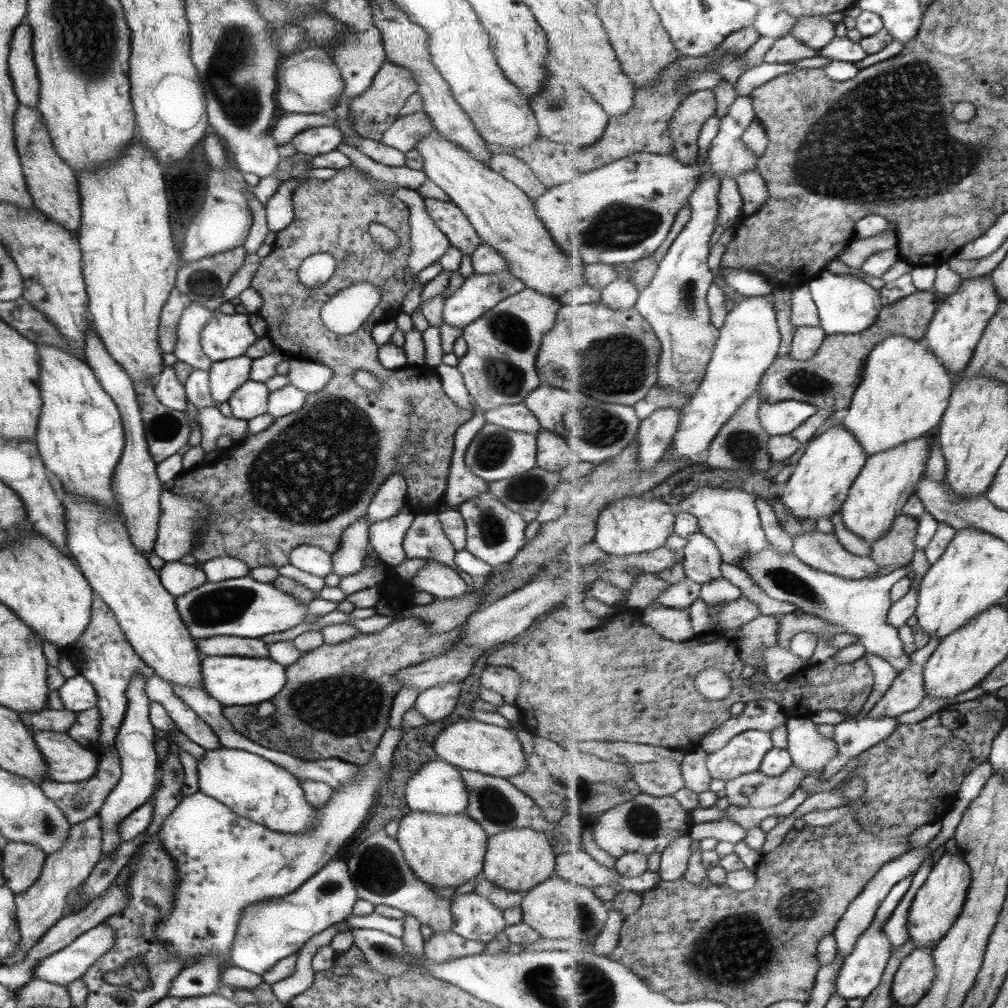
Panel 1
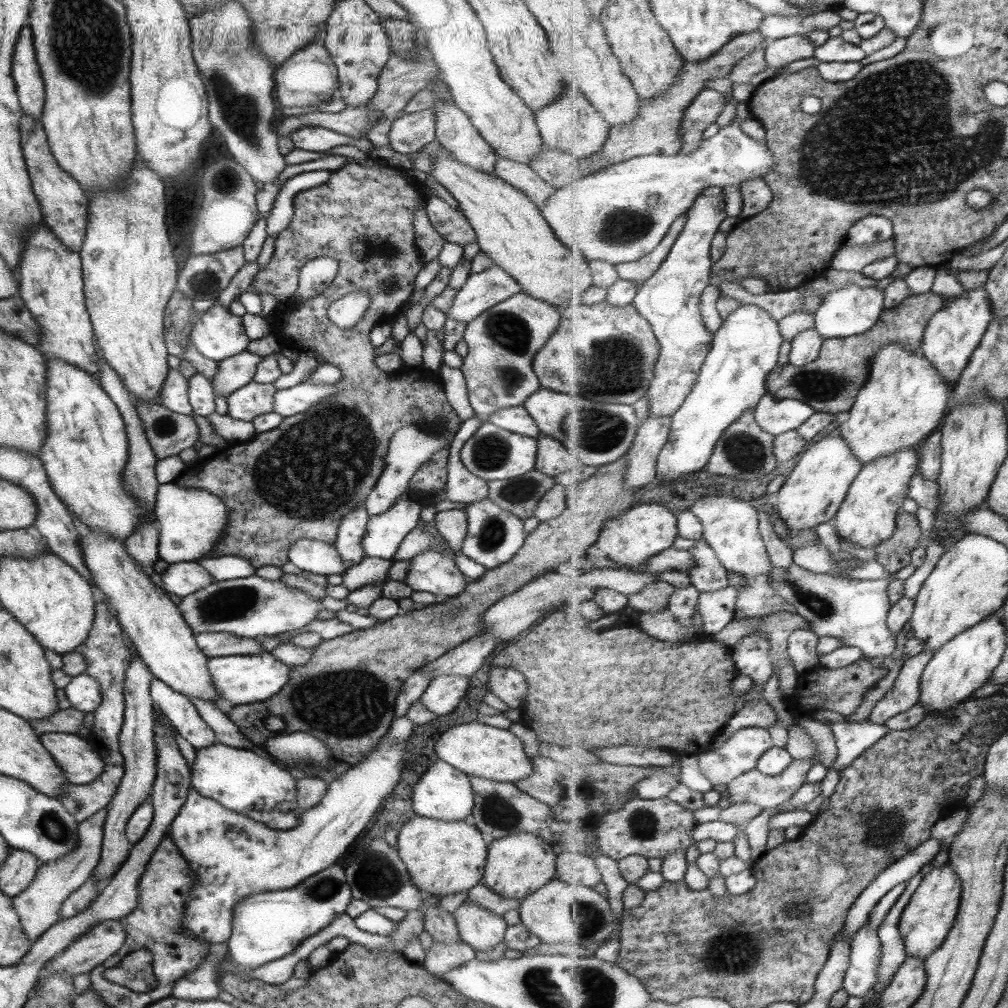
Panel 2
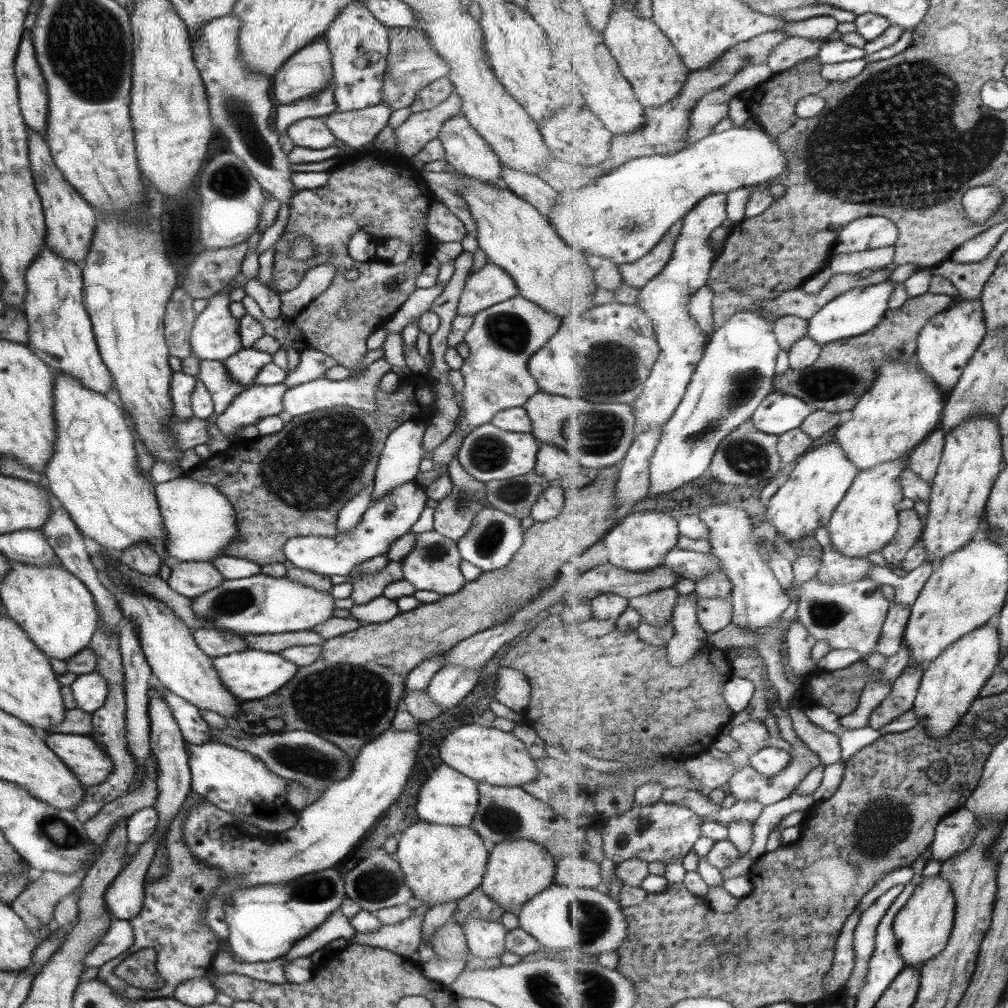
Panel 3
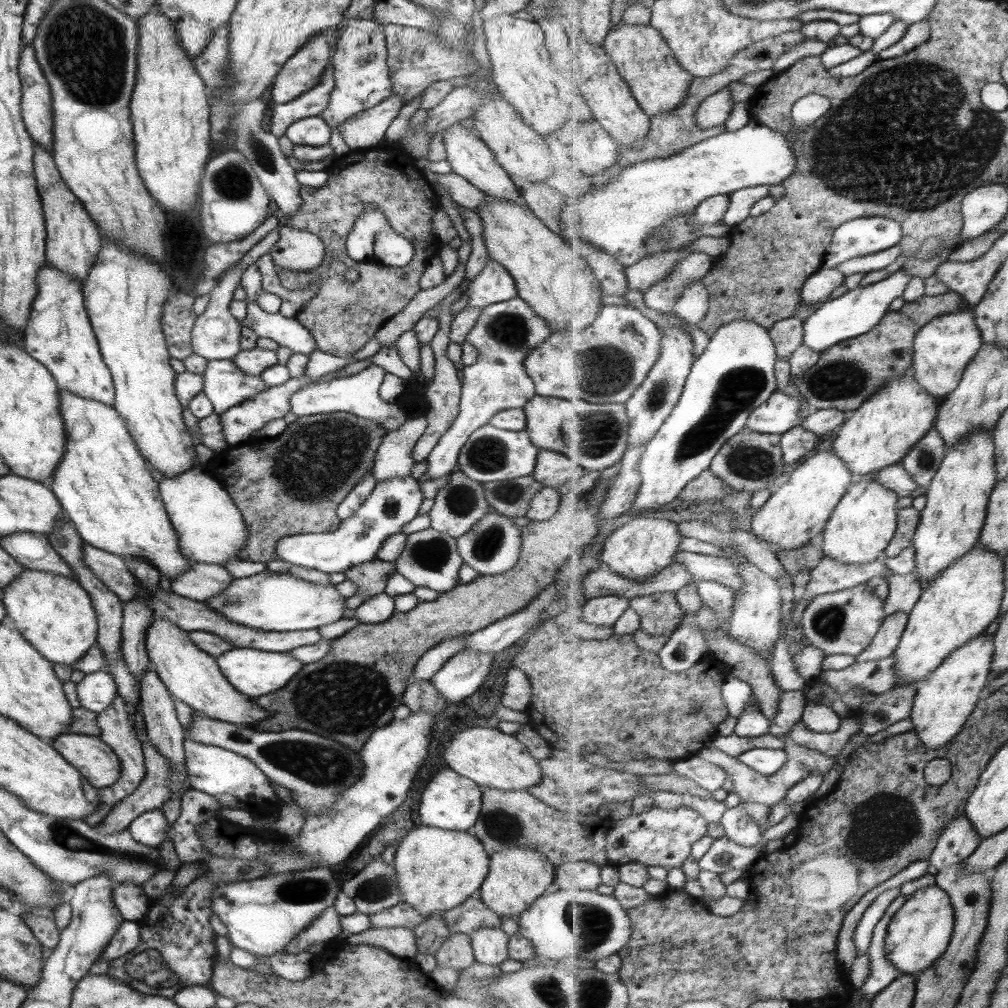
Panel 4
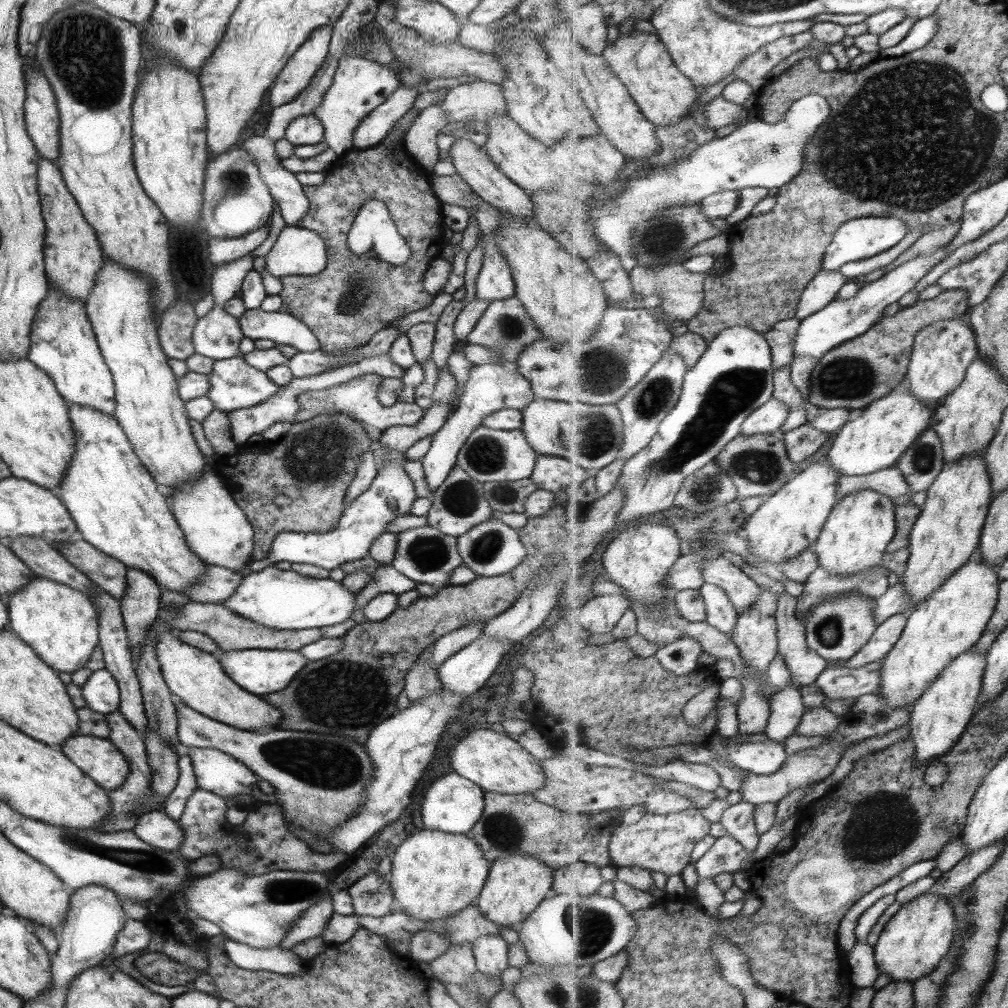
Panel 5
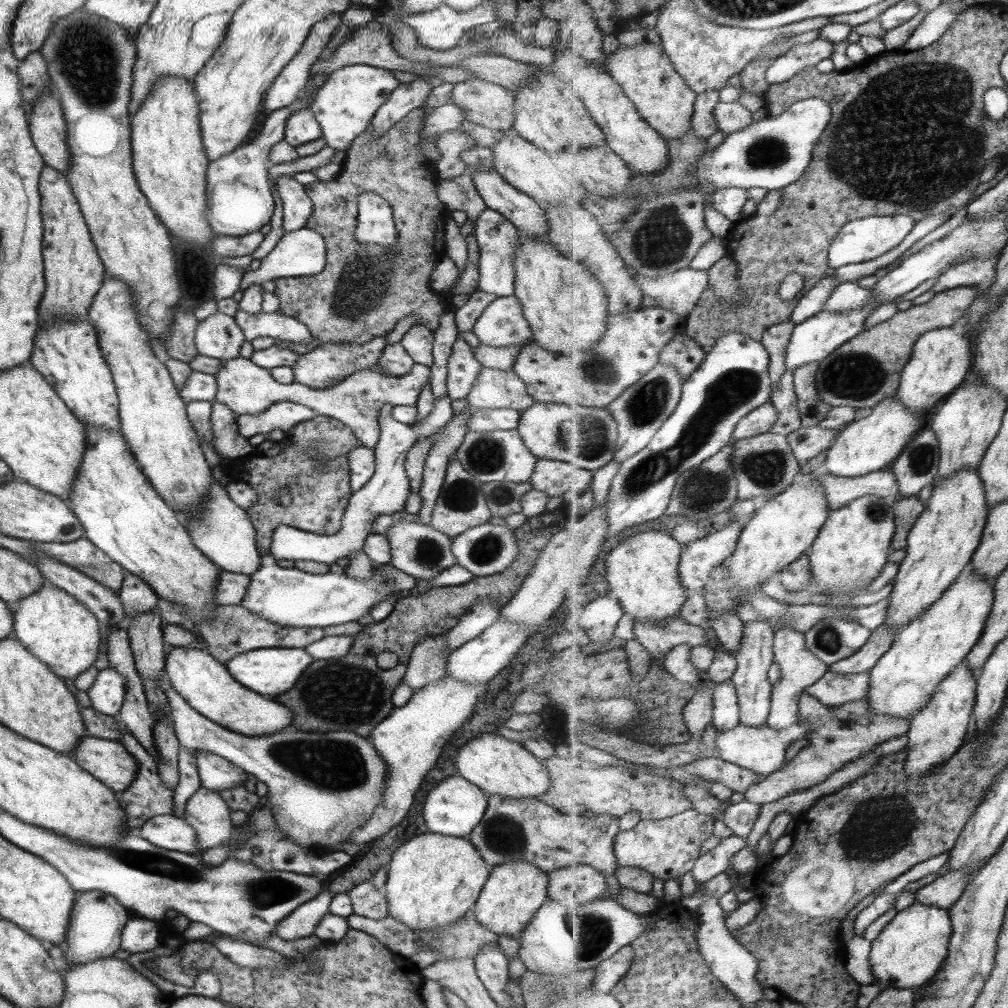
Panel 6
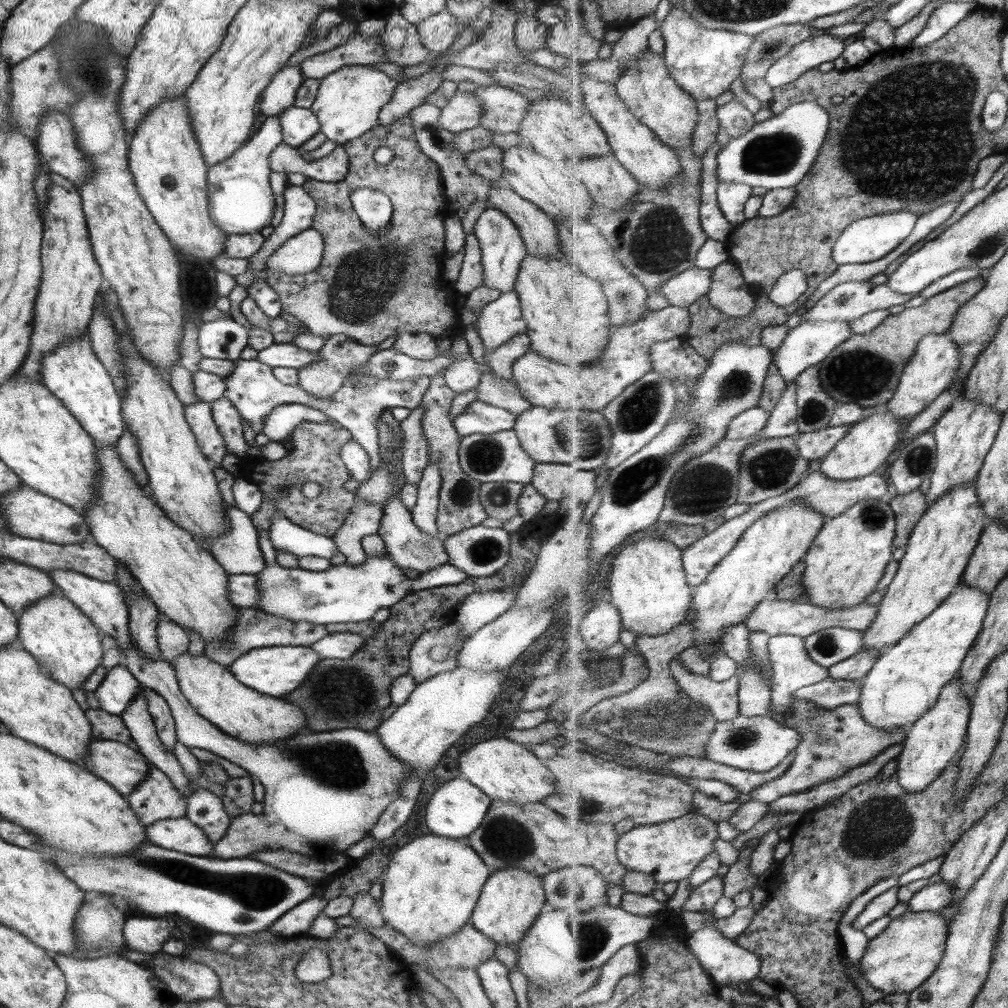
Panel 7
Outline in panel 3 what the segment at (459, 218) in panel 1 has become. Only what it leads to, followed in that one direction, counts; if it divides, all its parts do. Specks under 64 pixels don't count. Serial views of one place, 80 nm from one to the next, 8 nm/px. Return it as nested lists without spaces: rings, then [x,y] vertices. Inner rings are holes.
[[[436,200],[429,205],[427,214],[426,232],[438,242],[460,241],[467,233],[463,223]]]

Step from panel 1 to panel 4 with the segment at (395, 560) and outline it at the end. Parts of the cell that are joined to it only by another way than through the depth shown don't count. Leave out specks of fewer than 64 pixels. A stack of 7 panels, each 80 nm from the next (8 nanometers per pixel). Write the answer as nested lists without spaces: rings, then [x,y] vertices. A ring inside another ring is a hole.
[[[409,475],[377,481],[365,500],[331,532],[299,533],[284,536],[274,544],[279,560],[303,568],[333,574],[343,572],[350,566],[370,561],[381,541],[417,515],[422,494],[417,481]]]

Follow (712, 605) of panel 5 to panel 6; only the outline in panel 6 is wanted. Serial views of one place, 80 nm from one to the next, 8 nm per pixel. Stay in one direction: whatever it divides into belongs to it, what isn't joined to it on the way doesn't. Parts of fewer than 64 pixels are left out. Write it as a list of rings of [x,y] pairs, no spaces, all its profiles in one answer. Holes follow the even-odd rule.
[[[721,613],[721,615],[708,616],[711,623],[711,629],[721,640],[721,645],[735,656],[741,649],[741,639],[743,639],[743,631],[745,624],[743,620],[733,613]]]

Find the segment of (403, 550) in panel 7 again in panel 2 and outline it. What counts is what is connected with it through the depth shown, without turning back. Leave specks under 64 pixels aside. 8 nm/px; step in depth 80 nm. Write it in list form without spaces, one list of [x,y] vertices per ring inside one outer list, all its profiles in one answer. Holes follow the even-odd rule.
[[[433,543],[425,552],[410,558],[404,580],[407,586],[413,591],[431,592],[438,599],[459,594],[465,588],[467,579],[456,567],[455,553],[448,545],[444,550],[444,553],[440,553],[438,546]]]

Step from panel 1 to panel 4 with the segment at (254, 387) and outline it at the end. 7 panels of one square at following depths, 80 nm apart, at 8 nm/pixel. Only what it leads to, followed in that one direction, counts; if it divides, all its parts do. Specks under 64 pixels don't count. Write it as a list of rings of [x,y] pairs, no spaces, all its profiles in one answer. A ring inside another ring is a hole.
[[[338,372],[329,373],[319,377],[318,379],[312,379],[311,377],[289,377],[283,384],[279,386],[266,388],[263,392],[256,394],[251,400],[245,401],[237,406],[233,406],[227,411],[219,415],[222,424],[222,433],[224,434],[225,442],[233,447],[235,445],[244,444],[250,441],[250,436],[253,432],[258,432],[261,425],[267,421],[275,420],[276,418],[282,419],[287,412],[289,412],[289,397],[294,392],[297,392],[302,386],[306,384],[315,384],[316,382],[322,382],[322,380],[331,380],[337,378]]]

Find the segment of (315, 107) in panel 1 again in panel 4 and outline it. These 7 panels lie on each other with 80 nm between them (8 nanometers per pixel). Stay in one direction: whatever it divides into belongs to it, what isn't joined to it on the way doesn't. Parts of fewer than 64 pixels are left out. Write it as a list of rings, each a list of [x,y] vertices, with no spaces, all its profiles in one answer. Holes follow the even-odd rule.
[[[327,33],[313,35],[293,56],[289,56],[289,58],[285,60],[285,64],[281,66],[279,72],[272,80],[271,90],[269,90],[274,105],[285,104],[318,84],[322,70],[329,64],[330,55],[333,53],[329,40]]]

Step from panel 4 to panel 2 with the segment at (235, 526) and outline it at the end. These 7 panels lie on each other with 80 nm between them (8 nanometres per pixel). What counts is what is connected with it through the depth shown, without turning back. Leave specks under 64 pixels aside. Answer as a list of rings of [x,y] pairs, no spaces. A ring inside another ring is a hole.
[[[175,483],[158,484],[152,508],[158,527],[158,558],[168,564],[207,557],[226,528],[225,503],[215,495]]]

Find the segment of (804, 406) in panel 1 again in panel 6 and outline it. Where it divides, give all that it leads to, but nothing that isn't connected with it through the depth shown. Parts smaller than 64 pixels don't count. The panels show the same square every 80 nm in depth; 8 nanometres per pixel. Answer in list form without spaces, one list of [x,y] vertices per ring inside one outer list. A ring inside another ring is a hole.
[[[772,401],[765,403],[763,407],[757,408],[750,415],[742,418],[742,422],[734,430],[736,440],[751,438],[772,430],[778,421],[779,411],[775,409]]]

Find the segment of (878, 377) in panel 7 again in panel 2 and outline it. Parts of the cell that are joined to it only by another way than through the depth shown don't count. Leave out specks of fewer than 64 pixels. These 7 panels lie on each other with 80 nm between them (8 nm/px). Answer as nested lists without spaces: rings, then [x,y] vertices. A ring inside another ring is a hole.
[[[932,290],[925,294],[912,294],[901,305],[883,311],[870,331],[842,339],[825,339],[820,355],[811,364],[779,364],[767,377],[768,392],[777,399],[794,398],[805,402],[819,412],[834,415],[837,412],[850,412],[857,395],[870,379],[876,356],[891,342],[905,344],[910,350],[919,350],[932,316],[946,306],[947,300]]]

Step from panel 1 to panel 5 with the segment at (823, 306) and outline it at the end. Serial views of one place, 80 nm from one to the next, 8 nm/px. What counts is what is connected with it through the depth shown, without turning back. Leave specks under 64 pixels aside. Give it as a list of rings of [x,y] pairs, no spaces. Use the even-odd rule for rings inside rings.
[[[947,247],[939,249],[935,254],[932,254],[933,256],[913,258],[883,278],[865,284],[853,298],[849,300],[836,299],[821,311],[802,319],[795,339],[795,357],[812,356],[821,359],[840,344],[865,335],[875,323],[883,318],[884,312],[890,304],[898,303],[908,292],[914,290],[918,282],[928,276],[929,272],[947,257],[946,249]]]

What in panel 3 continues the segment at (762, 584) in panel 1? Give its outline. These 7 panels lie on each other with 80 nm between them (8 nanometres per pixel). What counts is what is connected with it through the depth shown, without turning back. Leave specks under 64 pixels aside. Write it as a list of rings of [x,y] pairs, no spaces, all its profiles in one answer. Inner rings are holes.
[[[816,574],[798,589],[790,585],[787,594],[791,599],[799,597],[797,618],[819,644],[825,642],[830,650],[855,650],[864,658],[875,654],[893,604],[883,594],[881,583],[866,578],[849,584],[827,584]]]

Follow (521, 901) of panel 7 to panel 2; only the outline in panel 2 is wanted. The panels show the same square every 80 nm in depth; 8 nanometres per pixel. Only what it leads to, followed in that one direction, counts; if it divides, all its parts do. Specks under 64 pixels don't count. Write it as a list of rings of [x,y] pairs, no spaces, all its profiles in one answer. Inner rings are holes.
[[[510,833],[492,840],[487,847],[484,873],[481,882],[489,891],[503,898],[523,900],[535,890],[555,878],[556,854],[551,847],[531,833]]]

